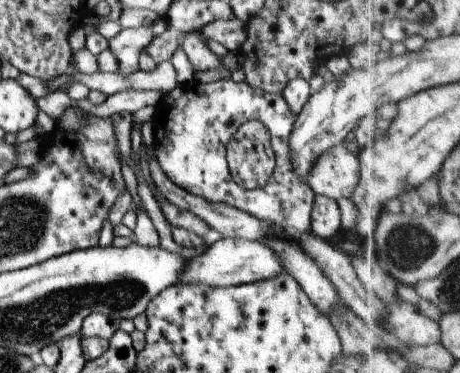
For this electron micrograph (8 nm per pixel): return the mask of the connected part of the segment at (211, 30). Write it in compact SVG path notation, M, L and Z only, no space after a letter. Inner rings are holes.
M238 18L230 21L213 21L198 31L205 42L217 41L228 49L228 52L240 50L240 45L248 39L243 21Z

